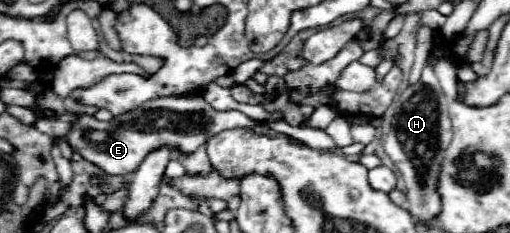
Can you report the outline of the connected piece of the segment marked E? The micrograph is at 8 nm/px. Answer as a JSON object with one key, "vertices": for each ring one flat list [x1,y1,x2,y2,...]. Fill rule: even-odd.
{"vertices":[[182,94,182,96,154,98,132,112,114,116,110,122,98,122,90,114,82,114,64,138,74,152,78,152,84,160,92,162,94,166,98,166,106,176,132,176,136,168,142,164,144,156,148,156,148,152,154,152,156,148,162,148,164,144,182,154,192,154,222,130,238,126,254,126,254,124,262,124,262,120,252,120,238,110,216,110,200,94,198,96],[84,130,88,130,87,144,77,147,76,132]]}

